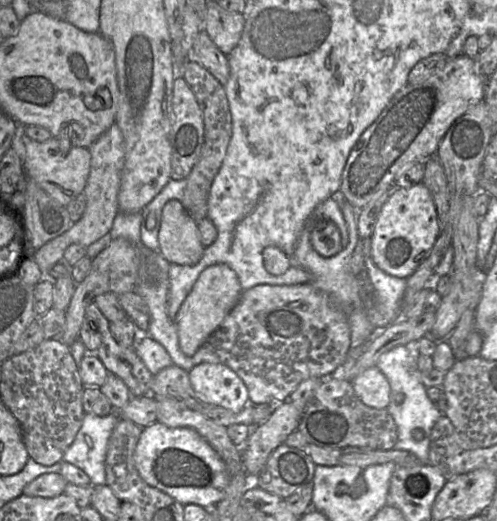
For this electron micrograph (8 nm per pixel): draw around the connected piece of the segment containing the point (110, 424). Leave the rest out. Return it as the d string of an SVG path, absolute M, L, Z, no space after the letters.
M117 412L106 416L85 413L74 441L63 454L62 460L83 470L93 486L106 485L107 445L119 419Z

